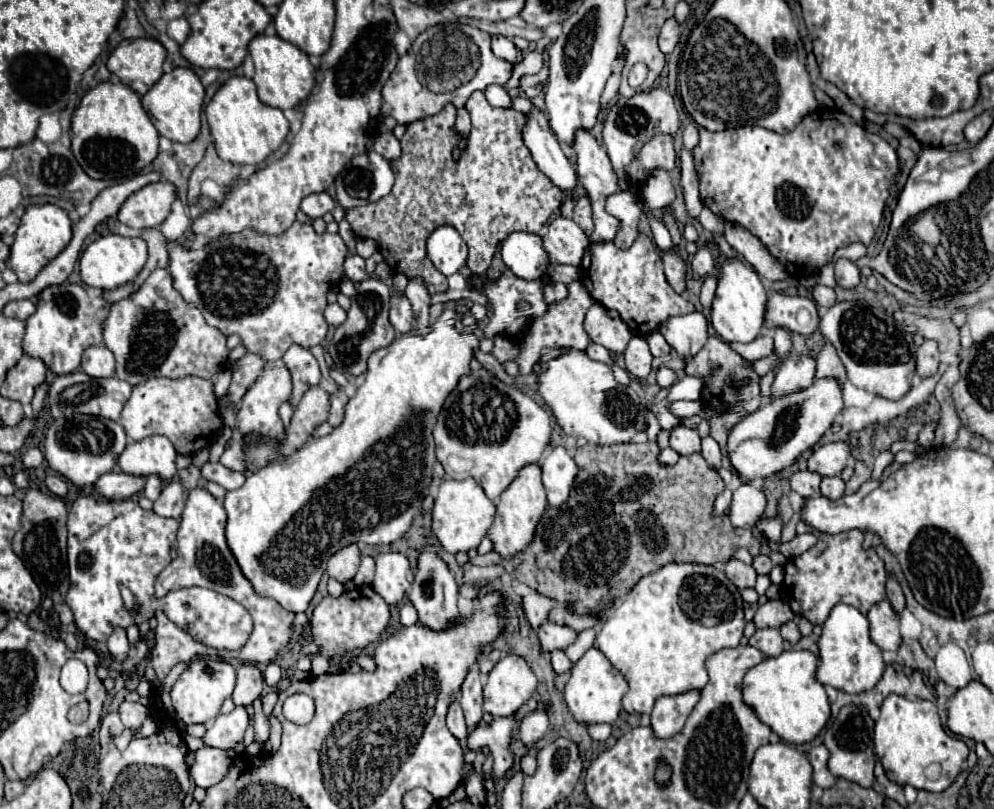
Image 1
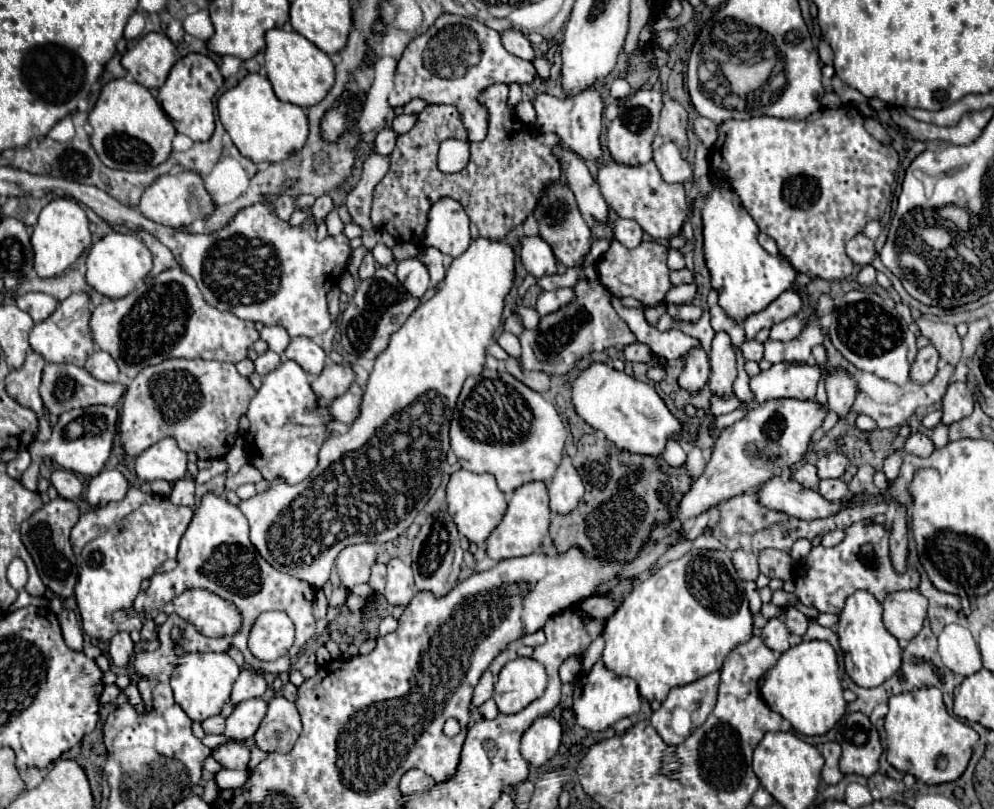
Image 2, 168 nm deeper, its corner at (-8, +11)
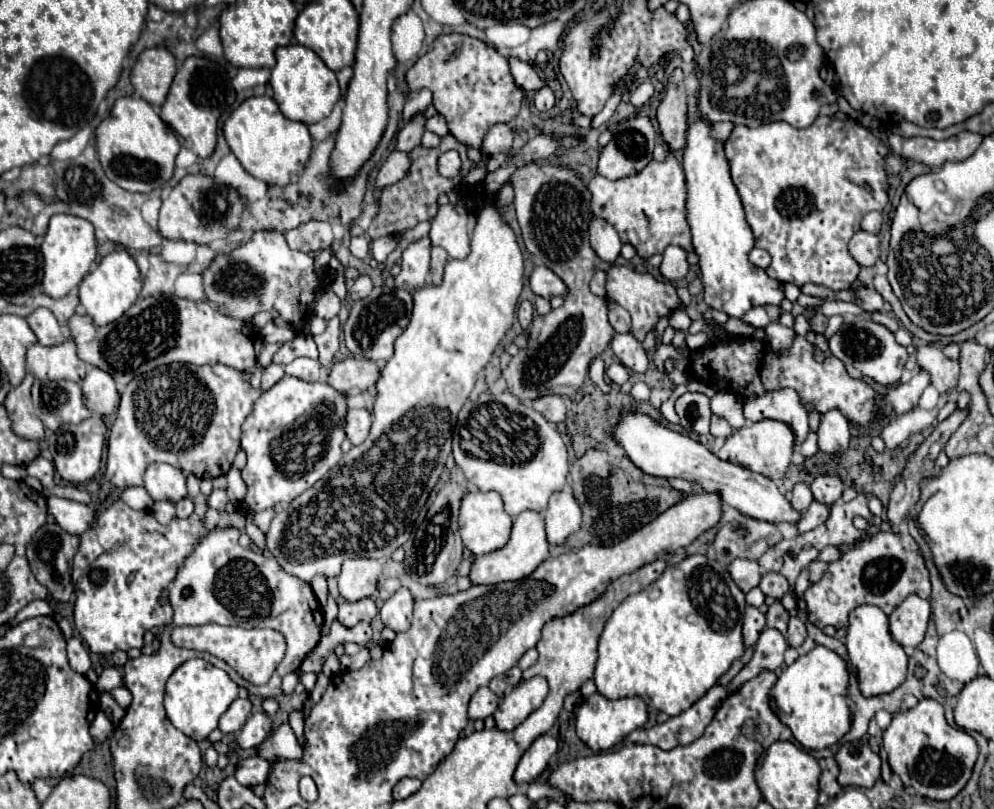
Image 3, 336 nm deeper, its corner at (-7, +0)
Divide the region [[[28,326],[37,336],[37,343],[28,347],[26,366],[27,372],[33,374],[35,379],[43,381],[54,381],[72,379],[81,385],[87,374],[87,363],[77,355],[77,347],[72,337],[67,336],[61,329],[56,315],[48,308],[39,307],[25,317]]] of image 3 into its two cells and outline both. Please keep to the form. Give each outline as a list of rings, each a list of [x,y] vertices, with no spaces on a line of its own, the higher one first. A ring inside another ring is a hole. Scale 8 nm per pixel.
[[[39,307],[25,317],[28,326],[37,336],[37,343],[52,346],[64,342],[67,336],[61,329],[56,315],[48,308]]]
[[[72,337],[52,346],[34,343],[28,347],[26,358],[27,372],[35,379],[54,381],[72,379],[81,385],[87,374],[87,363],[77,355],[77,347]]]

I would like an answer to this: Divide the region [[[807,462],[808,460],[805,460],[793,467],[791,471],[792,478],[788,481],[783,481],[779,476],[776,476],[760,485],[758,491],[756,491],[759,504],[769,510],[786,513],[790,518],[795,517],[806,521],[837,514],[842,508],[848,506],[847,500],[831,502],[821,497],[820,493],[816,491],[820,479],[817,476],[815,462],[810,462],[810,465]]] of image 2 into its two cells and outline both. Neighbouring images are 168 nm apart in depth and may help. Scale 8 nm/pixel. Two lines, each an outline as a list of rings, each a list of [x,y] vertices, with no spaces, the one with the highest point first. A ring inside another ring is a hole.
[[[808,460],[793,467],[791,474],[792,479],[798,481],[804,489],[816,490],[820,482],[819,476],[817,476],[817,469],[815,462],[807,463]]]
[[[772,477],[758,487],[758,502],[766,509],[786,513],[790,518],[812,521],[837,514],[848,506],[847,500],[831,502],[821,497],[816,490],[804,489],[795,479],[783,481]]]

